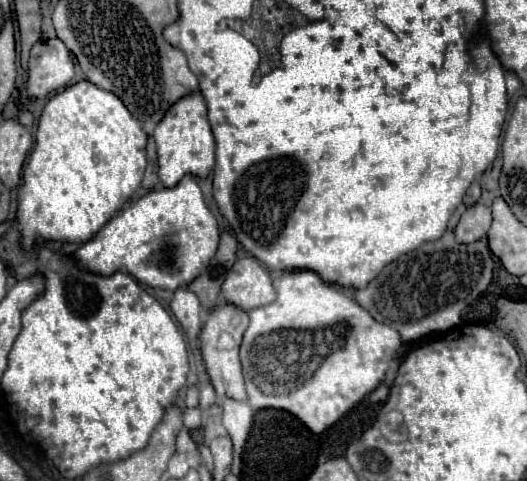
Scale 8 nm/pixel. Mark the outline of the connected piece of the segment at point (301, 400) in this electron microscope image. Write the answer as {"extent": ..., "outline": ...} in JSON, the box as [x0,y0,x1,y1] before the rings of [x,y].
{"extent":[240,271,402,433],"outline":[[[286,271],[286,273],[282,273],[274,279],[274,289],[276,289],[276,301],[274,303],[258,307],[258,309],[248,313],[250,325],[248,325],[244,339],[242,339],[242,345],[240,345],[240,361],[242,361],[246,391],[248,391],[248,403],[254,411],[258,411],[258,409],[284,409],[284,411],[292,413],[294,417],[298,417],[310,431],[322,433],[328,427],[332,427],[340,417],[344,417],[358,401],[362,401],[368,393],[372,393],[384,381],[384,373],[386,373],[390,361],[400,353],[402,341],[400,341],[398,331],[394,331],[392,327],[388,327],[384,323],[374,321],[370,317],[370,313],[366,309],[362,309],[342,287],[324,283],[314,271]]]}

